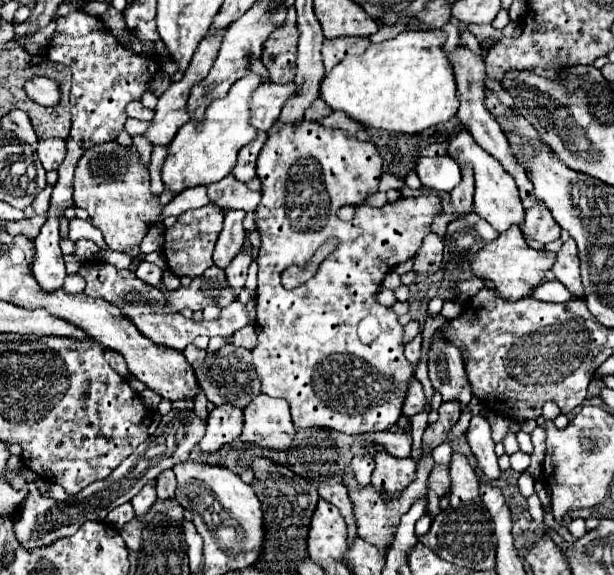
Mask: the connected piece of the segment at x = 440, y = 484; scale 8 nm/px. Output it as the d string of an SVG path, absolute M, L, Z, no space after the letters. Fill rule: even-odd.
M434 466L434 470L430 472L430 478L428 478L428 486L430 490L434 490L438 496L444 496L448 494L450 490L450 470L446 466Z

